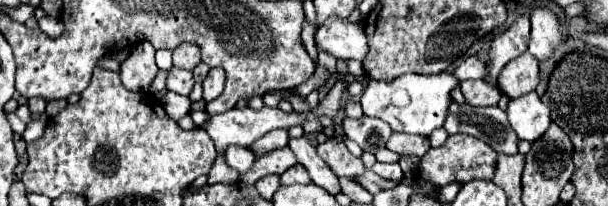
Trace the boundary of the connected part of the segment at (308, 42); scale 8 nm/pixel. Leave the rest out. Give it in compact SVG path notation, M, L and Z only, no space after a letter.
M304 20L302 25L301 39L303 41L303 45L310 57L313 59L315 63L315 67L317 67L317 49L315 47L314 36L317 31L316 27L309 24L306 20Z

